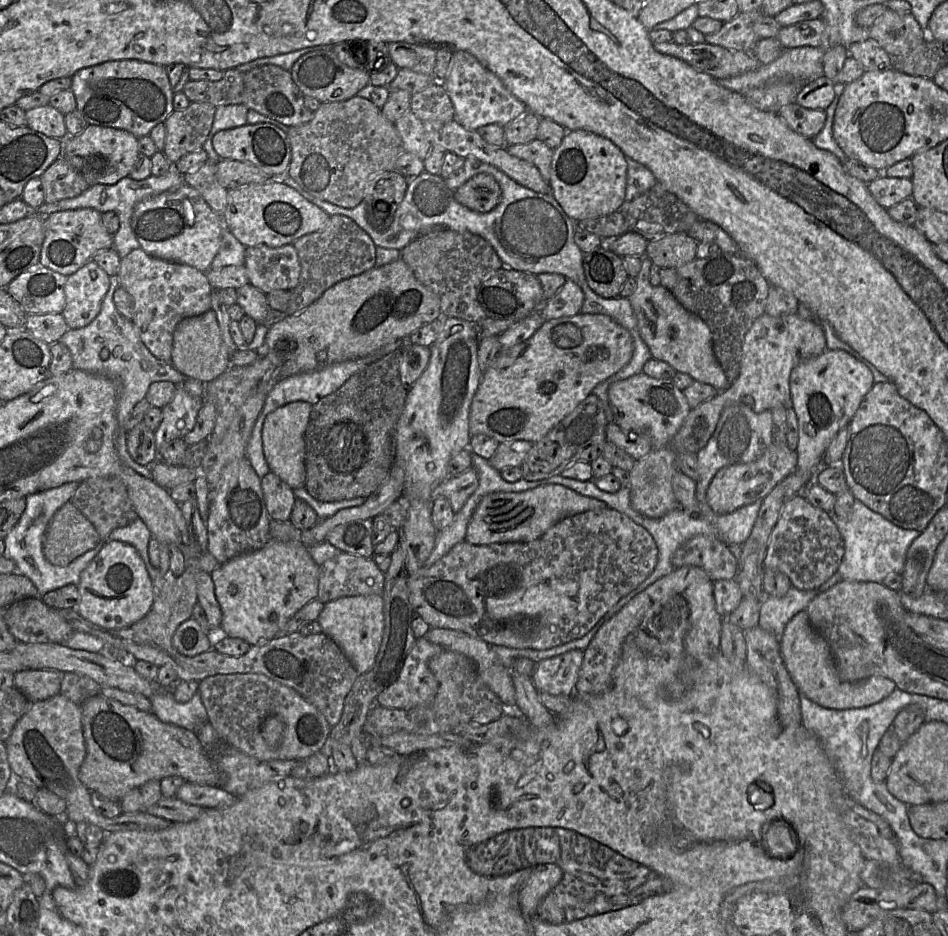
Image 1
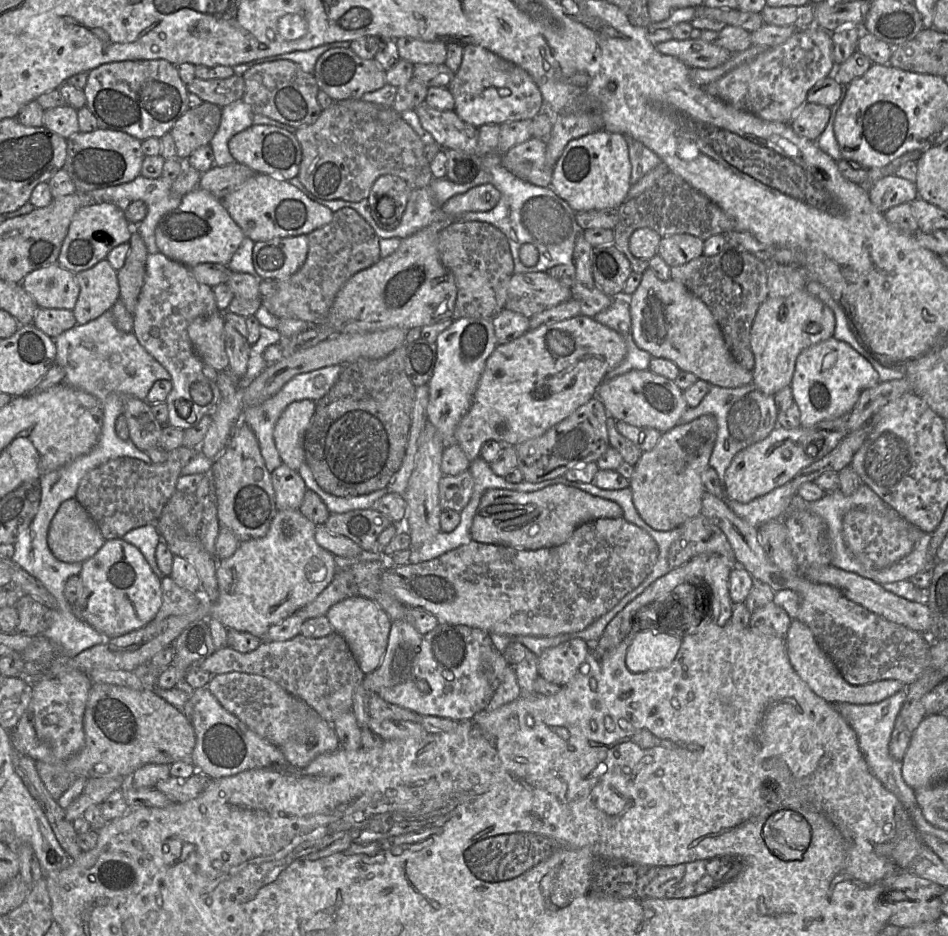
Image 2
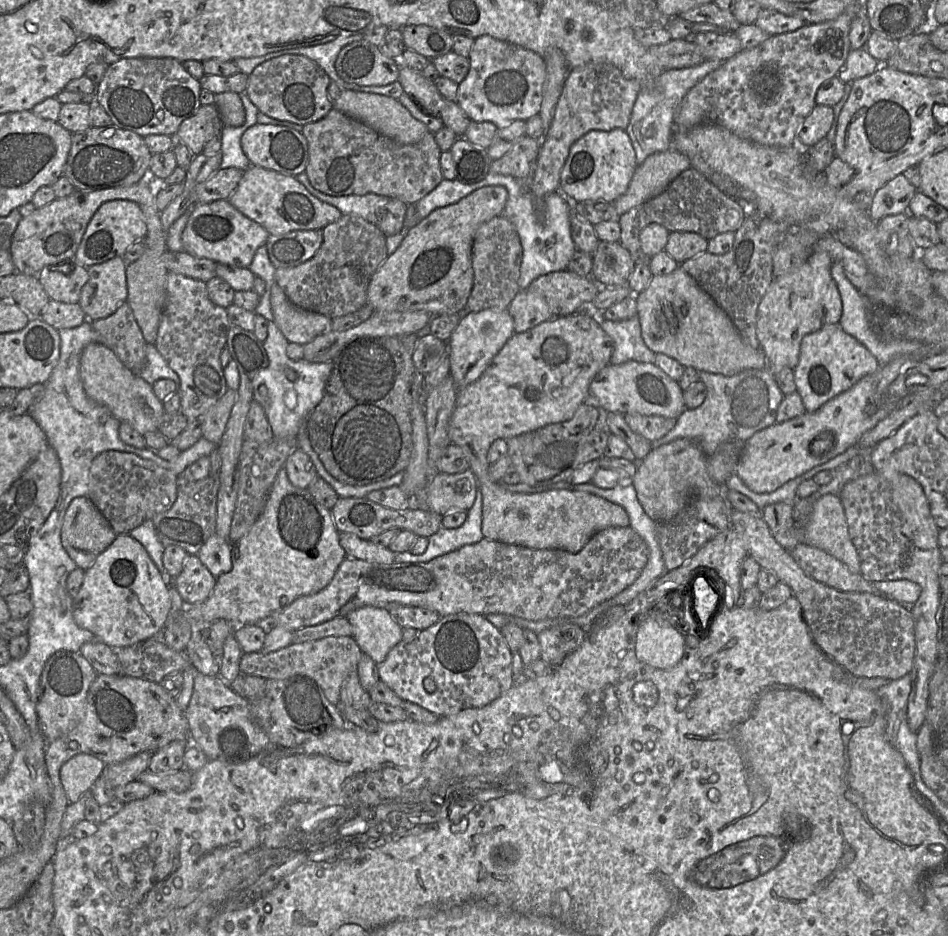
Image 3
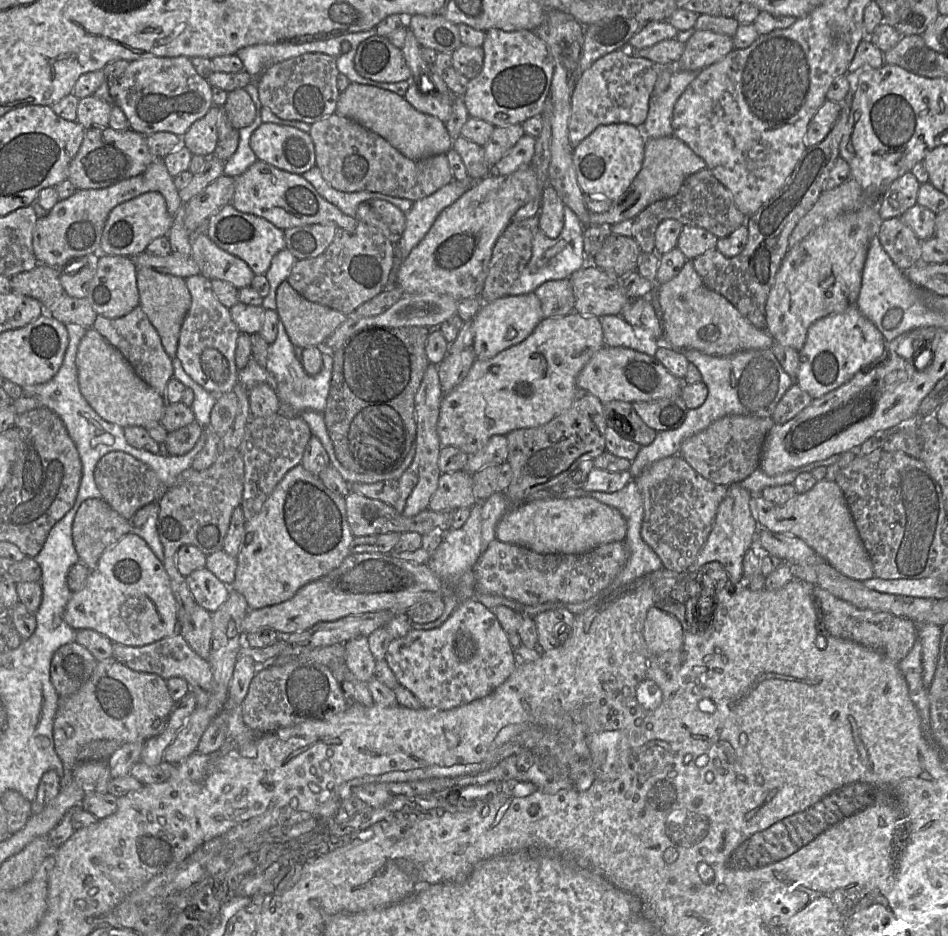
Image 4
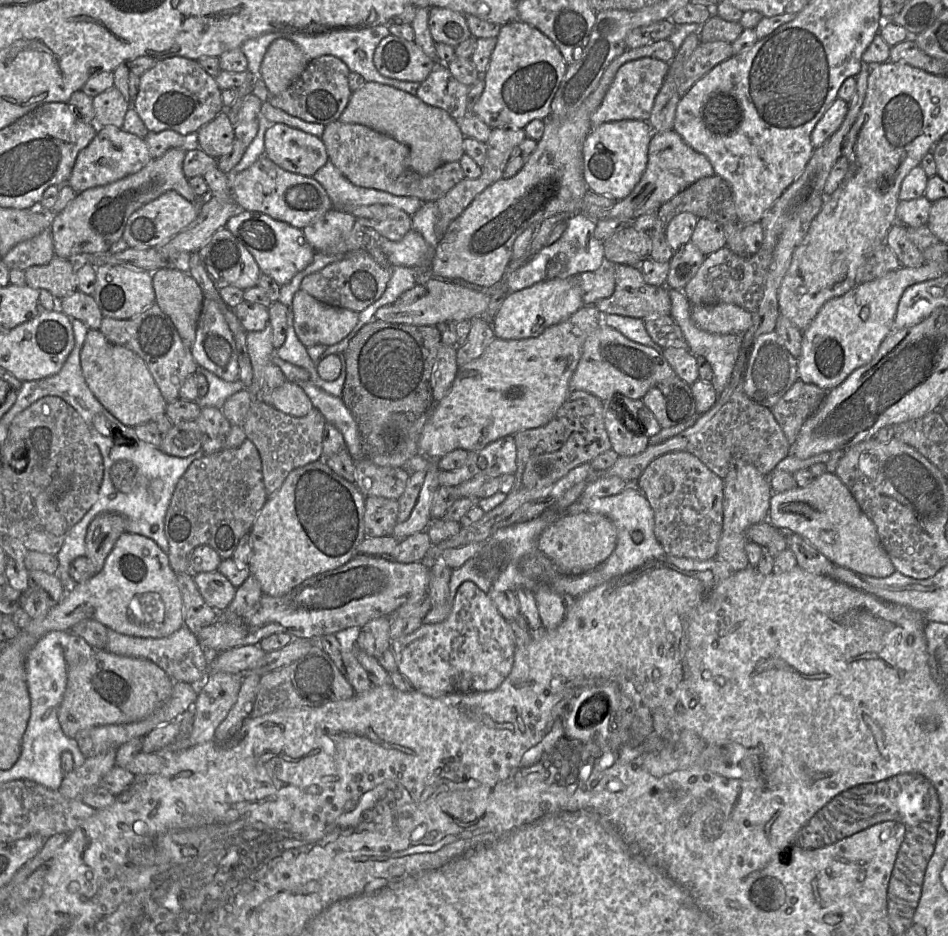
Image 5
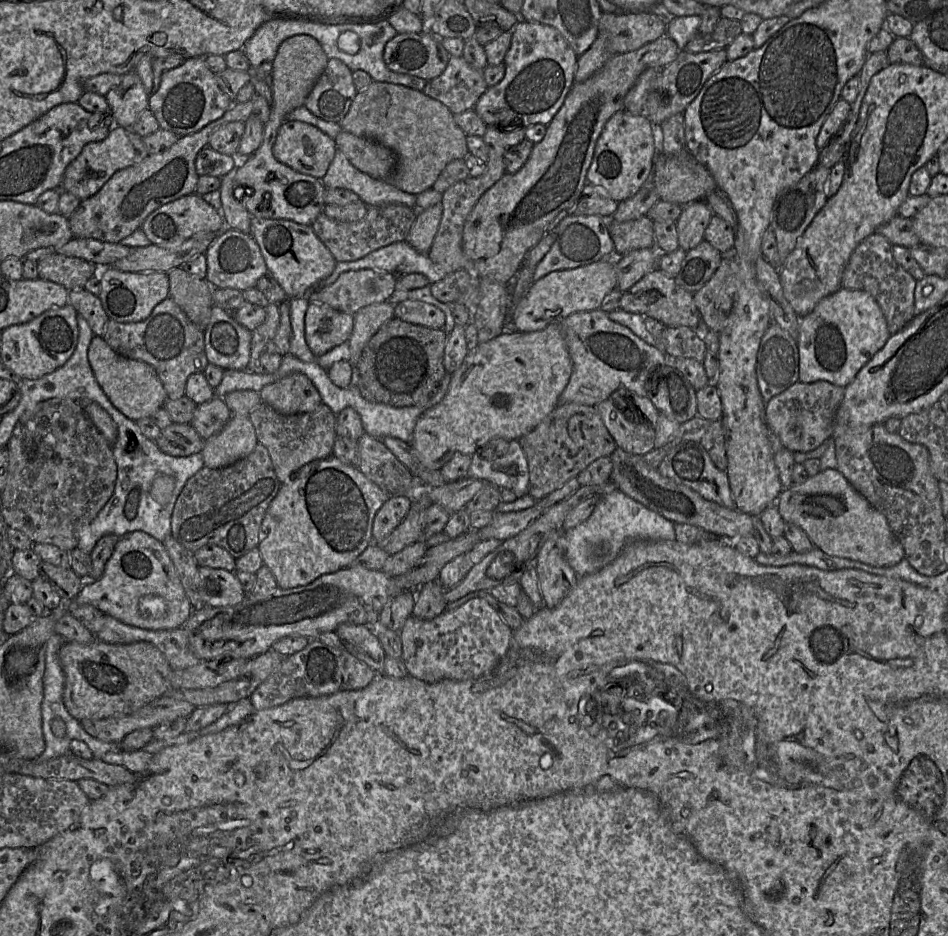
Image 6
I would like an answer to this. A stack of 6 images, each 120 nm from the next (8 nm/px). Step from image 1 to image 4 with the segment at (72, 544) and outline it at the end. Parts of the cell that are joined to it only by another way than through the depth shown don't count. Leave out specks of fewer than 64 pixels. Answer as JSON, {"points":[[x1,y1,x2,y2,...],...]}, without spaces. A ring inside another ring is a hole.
{"points":[[89,498,81,503,72,524,72,539,80,562,90,570,96,568,102,554,132,529,131,521,122,517,103,499]]}

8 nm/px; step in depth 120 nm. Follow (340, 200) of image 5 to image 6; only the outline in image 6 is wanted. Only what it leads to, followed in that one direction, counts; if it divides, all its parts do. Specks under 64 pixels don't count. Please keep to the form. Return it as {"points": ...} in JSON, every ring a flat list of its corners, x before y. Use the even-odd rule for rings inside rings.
{"points":[[337,149,321,179,325,188,342,188,356,193,367,206,402,204,414,207,417,195,400,190,387,180,378,180,354,167]]}

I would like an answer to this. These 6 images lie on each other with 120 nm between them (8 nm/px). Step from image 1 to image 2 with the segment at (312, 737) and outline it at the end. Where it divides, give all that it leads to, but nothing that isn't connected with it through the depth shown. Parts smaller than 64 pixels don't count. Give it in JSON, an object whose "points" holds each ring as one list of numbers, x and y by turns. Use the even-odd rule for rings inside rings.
{"points":[[229,672,213,676,206,687,225,710,277,747,282,746,298,730,298,712,294,709,296,697,269,678,243,672]]}

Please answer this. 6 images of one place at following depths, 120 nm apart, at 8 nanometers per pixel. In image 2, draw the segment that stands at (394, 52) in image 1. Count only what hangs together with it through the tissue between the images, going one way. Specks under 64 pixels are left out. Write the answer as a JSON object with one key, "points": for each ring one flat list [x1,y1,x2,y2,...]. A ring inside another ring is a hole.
{"points":[[402,37,396,41,399,57,414,65,443,64,447,54,447,44,443,41,427,42,419,39]]}

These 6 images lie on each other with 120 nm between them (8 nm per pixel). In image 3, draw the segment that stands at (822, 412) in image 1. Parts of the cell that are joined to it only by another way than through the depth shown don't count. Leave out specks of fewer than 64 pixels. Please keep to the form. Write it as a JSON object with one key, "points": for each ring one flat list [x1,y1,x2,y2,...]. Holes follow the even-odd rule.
{"points":[[839,323,829,324,807,334,801,342,799,362,794,369,796,391,806,411,814,412,879,367,878,360,860,341,846,333]]}

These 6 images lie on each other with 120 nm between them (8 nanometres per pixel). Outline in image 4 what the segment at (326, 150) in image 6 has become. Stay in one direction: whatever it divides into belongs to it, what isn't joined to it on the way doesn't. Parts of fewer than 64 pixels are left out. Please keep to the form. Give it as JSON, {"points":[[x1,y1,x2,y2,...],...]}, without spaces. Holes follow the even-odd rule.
{"points":[[263,122,252,133,249,145,259,161,290,173,302,175,316,164,312,138,308,133,291,126]]}

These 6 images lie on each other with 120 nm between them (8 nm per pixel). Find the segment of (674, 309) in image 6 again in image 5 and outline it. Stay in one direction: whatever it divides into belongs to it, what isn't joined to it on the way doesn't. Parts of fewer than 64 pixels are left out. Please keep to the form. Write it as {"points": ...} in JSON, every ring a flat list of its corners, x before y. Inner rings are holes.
{"points":[[615,264,615,290,608,298,598,300,594,306,602,314,641,318,643,320,670,315,671,298,666,285,654,286,645,282,639,266]]}

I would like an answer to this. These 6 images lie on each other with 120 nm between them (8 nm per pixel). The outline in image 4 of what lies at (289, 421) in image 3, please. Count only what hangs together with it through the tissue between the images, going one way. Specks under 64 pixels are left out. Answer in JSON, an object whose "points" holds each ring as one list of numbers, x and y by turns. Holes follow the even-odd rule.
{"points":[[279,322,277,337,269,346,269,357,265,368,274,377,275,382,277,381,276,394,280,400,278,413,281,415,300,417,300,414,306,410,321,413,324,411,331,385,333,352,327,351,323,345,318,348,324,352,322,369,316,375,309,375,300,361,301,349,291,342,283,324]]}

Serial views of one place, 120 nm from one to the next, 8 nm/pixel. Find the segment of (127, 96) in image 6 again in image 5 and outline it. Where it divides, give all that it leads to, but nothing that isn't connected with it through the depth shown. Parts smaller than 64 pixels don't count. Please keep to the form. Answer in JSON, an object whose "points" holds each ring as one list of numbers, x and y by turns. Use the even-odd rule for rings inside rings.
{"points":[[115,87,93,97,95,124,122,127,131,103]]}

